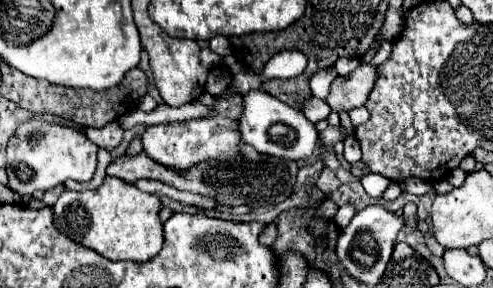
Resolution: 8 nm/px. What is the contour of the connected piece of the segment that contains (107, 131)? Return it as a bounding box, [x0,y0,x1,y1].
[79,122,123,150]

